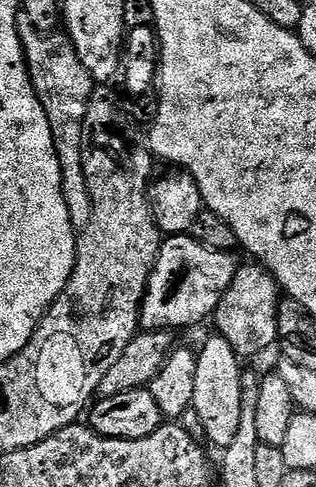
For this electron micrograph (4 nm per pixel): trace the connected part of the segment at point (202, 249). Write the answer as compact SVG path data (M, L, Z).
M189 233L170 235L162 242L141 303L140 326L145 331L168 331L203 322L209 310L220 308L225 290L233 282L239 260L191 236Z

